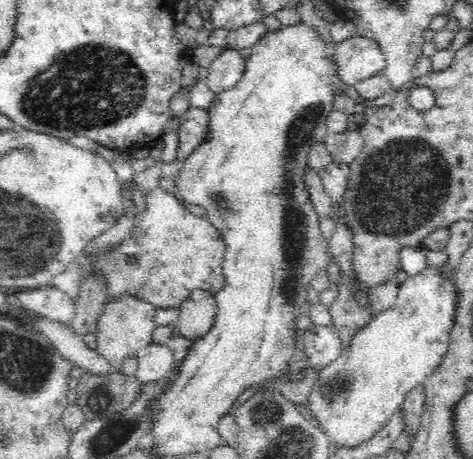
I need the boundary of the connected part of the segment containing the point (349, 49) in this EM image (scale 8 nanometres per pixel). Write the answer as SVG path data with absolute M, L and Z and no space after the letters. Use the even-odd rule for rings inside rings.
M355 35L333 44L330 56L335 78L347 87L354 87L356 83L385 69L385 58L379 46L373 40Z

